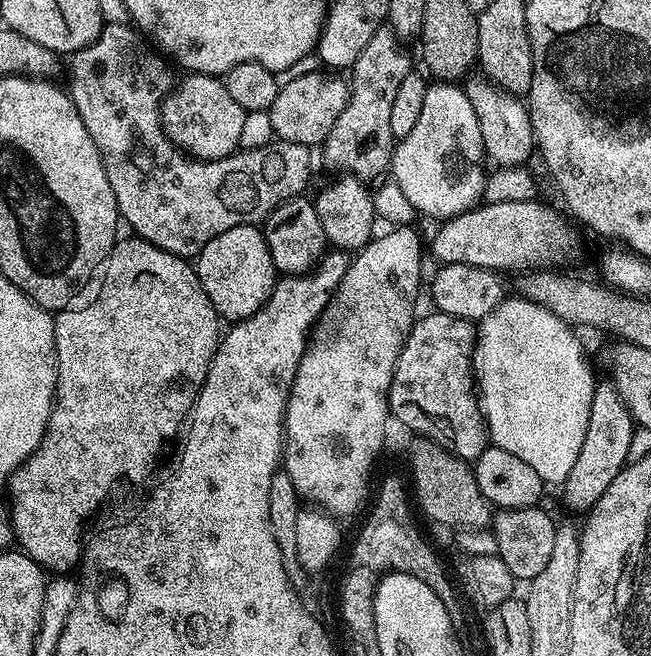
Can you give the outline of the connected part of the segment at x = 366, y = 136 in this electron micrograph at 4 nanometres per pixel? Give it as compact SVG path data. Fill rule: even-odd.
M385 26L377 30L370 42L366 42L366 50L362 50L353 62L348 104L342 114L338 114L338 122L334 122L322 145L324 160L330 167L341 168L341 173L351 174L365 182L371 181L371 176L380 176L383 172L385 175L389 171L394 147L390 105L394 103L402 78L406 78L406 74L414 68L403 48L391 28Z

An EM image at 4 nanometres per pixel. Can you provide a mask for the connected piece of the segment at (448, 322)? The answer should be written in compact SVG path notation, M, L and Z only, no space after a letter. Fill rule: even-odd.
M429 311L429 316L424 316L415 321L410 330L410 334L405 336L404 345L400 351L400 356L396 360L396 369L394 370L394 378L392 385L388 391L388 407L391 415L396 416L409 428L410 431L416 432L412 434L435 434L434 438L443 448L447 448L456 456L467 462L475 462L482 454L482 450L486 450L490 446L490 437L488 434L488 425L484 423L484 414L480 411L480 402L477 393L474 391L474 367L473 356L476 353L476 334L478 331L477 325L470 320L463 320L457 316L451 316L445 312Z

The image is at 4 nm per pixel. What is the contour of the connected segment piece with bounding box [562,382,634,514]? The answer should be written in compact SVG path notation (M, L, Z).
M597 383L594 398L590 402L590 423L586 426L586 438L582 441L582 450L578 450L578 458L570 474L566 474L562 485L562 504L572 512L587 514L593 506L606 494L606 486L614 482L624 465L629 463L628 451L632 448L632 428L634 421L628 407L622 402L611 383Z

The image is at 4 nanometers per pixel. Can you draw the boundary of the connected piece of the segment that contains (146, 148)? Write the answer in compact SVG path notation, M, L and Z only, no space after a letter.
M105 23L104 28L100 31L99 38L94 43L79 48L70 56L70 60L72 60L72 88L70 87L70 95L74 106L78 110L78 118L82 118L82 126L86 126L90 138L94 138L94 146L98 146L98 154L102 158L106 178L110 178L110 190L114 190L114 198L118 202L121 221L125 225L129 224L132 227L129 229L135 235L139 236L141 240L148 240L154 246L158 246L175 256L195 258L202 250L202 246L206 242L210 242L210 238L218 238L218 234L223 234L225 230L234 230L234 226L242 226L243 224L259 225L267 220L269 214L282 202L292 200L295 196L305 195L306 190L304 190L304 187L307 186L308 179L312 176L312 156L308 153L311 151L307 144L276 140L261 148L237 151L235 154L221 160L197 160L181 152L176 145L169 142L168 137L164 135L163 126L160 125L160 106L164 103L165 96L172 91L174 79L172 80L172 72L168 69L169 61L159 51L151 50L152 52L148 52L147 47L149 48L149 45L146 43L145 37L135 27L128 24Z

